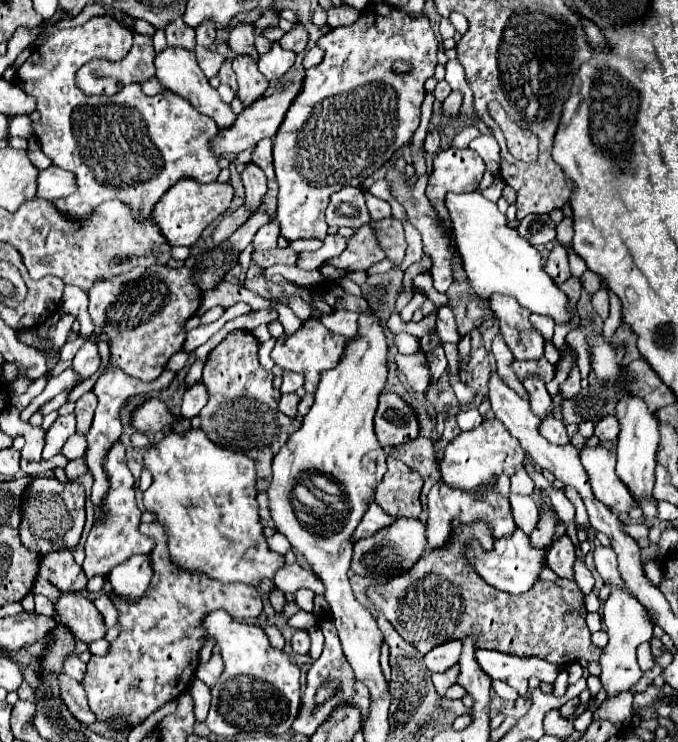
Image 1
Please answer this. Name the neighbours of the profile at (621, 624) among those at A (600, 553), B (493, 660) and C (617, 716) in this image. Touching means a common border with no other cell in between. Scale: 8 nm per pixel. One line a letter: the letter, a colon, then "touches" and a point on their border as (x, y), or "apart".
A: touches (613, 584)
B: apart
C: touches (618, 693)

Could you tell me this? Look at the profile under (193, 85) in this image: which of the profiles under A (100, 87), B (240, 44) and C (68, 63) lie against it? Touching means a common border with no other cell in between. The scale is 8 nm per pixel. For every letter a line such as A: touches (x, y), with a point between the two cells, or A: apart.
A: touches (154, 65)
B: apart
C: touches (193, 106)

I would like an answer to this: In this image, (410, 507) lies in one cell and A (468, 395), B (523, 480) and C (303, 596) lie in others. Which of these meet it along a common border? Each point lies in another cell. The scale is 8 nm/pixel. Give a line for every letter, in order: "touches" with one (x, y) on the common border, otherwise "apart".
A: apart
B: apart
C: apart

